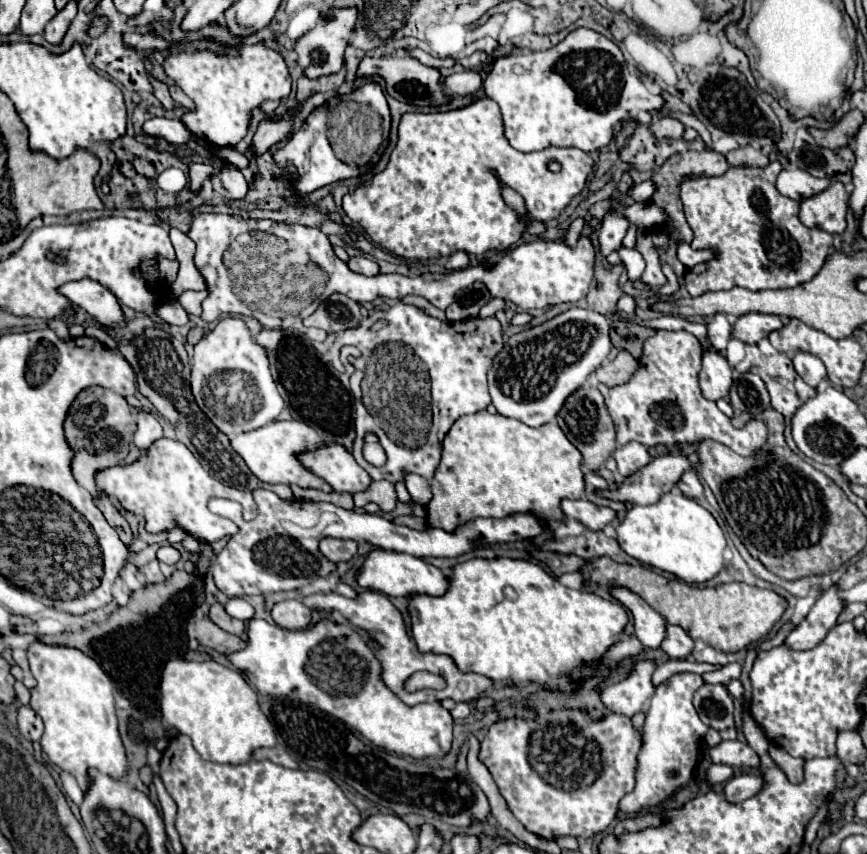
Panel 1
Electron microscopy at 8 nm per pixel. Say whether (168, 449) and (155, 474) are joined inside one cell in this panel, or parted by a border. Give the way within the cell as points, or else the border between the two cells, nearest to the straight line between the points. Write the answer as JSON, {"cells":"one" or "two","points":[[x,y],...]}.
{"cells":"one","points":[[155,460]]}

